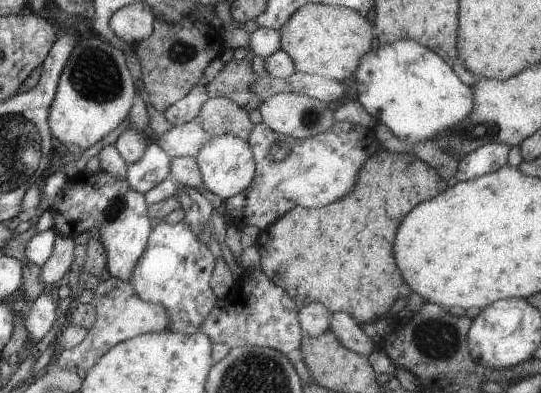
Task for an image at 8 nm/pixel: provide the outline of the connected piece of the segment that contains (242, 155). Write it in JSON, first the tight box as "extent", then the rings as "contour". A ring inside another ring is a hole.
{"extent":[194,134,255,200],"contour":[[[224,134],[211,137],[194,155],[201,171],[205,188],[224,200],[244,192],[255,179],[255,156],[248,141],[241,137]]]}

